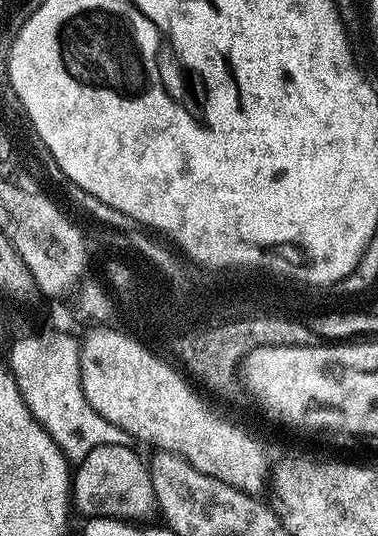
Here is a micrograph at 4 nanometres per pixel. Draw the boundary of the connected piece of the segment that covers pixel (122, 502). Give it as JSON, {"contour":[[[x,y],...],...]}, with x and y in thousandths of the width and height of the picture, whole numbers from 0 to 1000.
{"contour":[[[259,832],[241,847],[209,860],[190,888],[188,924],[198,950],[222,959],[220,965],[246,966],[251,963],[296,963],[310,968],[373,970],[397,955],[407,955],[415,940],[410,937],[410,916],[402,914],[394,871],[381,858],[354,843],[352,834],[328,832]]]}

